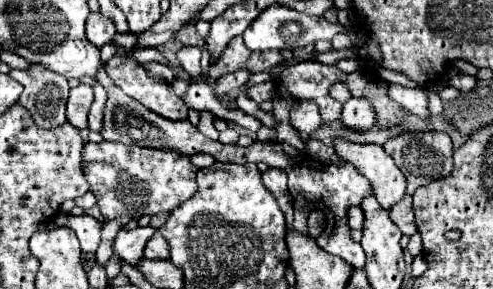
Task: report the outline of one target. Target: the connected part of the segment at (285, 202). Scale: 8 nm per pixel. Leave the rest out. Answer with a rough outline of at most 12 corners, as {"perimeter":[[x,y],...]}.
{"perimeter":[[267,170],[261,180],[293,224],[293,198],[289,198],[285,174]]}

